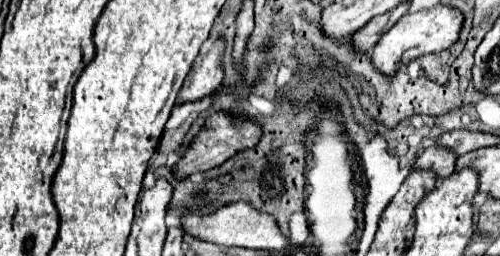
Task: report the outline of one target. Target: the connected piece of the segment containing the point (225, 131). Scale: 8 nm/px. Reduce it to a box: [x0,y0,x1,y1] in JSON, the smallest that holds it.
[175,112,261,178]

